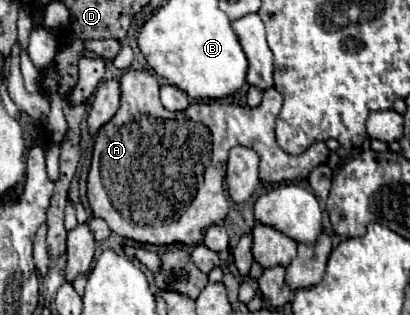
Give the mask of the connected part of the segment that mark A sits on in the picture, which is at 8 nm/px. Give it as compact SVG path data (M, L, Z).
M125 71L119 79L121 83L121 107L119 111L115 113L115 117L105 123L101 127L101 131L97 133L97 139L95 139L95 147L93 147L93 161L91 161L91 169L89 169L89 179L87 179L87 201L89 201L89 207L91 207L91 213L93 217L101 217L107 221L109 229L121 237L127 237L131 241L137 241L137 243L145 243L145 245L171 245L171 243L183 243L183 245L191 245L195 247L201 239L203 239L203 233L207 227L211 225L223 225L223 219L229 211L229 201L224 191L224 180L226 176L226 163L228 160L229 149L235 147L235 145L249 145L253 147L259 155L261 155L261 181L263 183L281 183L281 181L303 181L309 177L309 173L319 165L319 163L325 163L330 155L330 150L325 143L313 143L307 151L299 153L299 155L289 155L285 153L279 145L277 145L277 139L275 139L275 121L277 121L277 115L281 111L281 95L275 91L275 89L267 89L265 95L263 95L263 101L261 105L257 107L247 107L247 105L227 105L227 103L219 103L219 101L211 101L211 103L193 103L187 107L187 111L167 111L161 101L159 101L159 83L153 75L149 75L147 71Z

